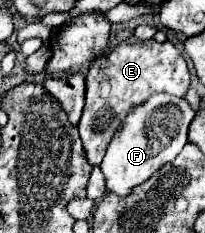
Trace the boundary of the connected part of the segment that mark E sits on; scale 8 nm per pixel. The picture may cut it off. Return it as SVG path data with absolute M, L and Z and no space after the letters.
M135 36L127 38L113 50L109 50L109 66L101 70L99 66L87 72L87 94L85 94L85 108L79 122L79 134L83 146L87 150L89 164L101 164L107 144L111 136L121 126L125 112L133 106L141 104L147 94L153 92L167 92L173 96L185 96L189 90L189 68L183 54L177 50L173 42L157 42L157 40L139 40Z

